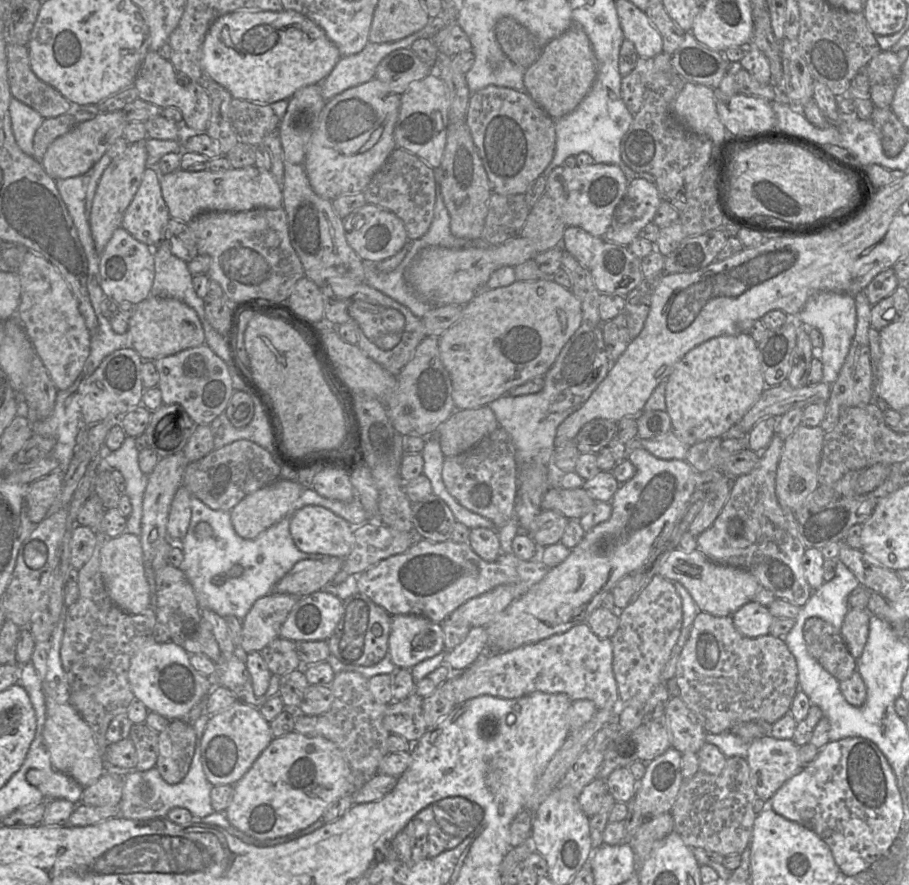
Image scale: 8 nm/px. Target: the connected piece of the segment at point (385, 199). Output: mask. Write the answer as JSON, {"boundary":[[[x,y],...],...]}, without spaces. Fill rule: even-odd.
{"boundary":[[[396,147],[362,193],[367,203],[388,209],[403,221],[409,241],[428,231],[434,217],[435,172],[418,156]]]}

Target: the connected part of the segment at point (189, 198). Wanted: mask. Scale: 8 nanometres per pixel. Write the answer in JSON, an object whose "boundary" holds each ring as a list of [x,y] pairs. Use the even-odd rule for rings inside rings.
{"boundary":[[[255,165],[219,172],[186,171],[179,168],[168,174],[160,174],[160,184],[171,218],[184,223],[189,223],[204,212],[241,212],[255,208],[283,207],[281,184],[271,171],[261,170]]]}

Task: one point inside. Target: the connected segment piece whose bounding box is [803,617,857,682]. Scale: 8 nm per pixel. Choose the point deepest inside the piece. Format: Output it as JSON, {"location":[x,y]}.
{"location":[824,643]}

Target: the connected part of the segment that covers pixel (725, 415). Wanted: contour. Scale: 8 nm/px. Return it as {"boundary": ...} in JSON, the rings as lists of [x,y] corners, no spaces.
{"boundary":[[[751,335],[711,338],[690,350],[667,378],[666,411],[672,421],[672,431],[687,445],[724,438],[765,389],[758,343]]]}

